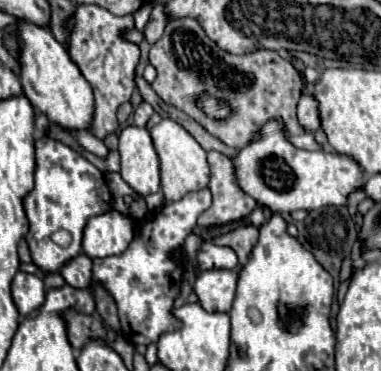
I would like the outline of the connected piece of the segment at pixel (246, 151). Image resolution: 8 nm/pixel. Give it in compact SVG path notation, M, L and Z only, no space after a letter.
M278 120L262 124L256 138L240 148L232 162L238 186L242 186L246 194L250 194L258 204L270 208L272 212L344 206L348 204L348 194L364 184L362 170L352 158L336 152L308 152L292 146L282 122Z

